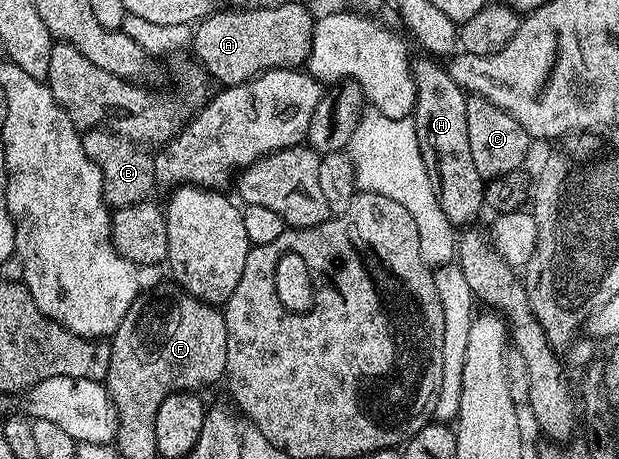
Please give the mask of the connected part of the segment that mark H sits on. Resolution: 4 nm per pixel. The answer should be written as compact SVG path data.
M431 56L416 57L411 63L415 81L415 109L413 121L417 132L417 144L421 148L423 163L431 173L435 194L441 204L441 212L456 228L466 227L479 213L484 213L484 178L473 165L473 152L469 152L469 123L465 120L465 104L468 95L449 76L447 66Z

